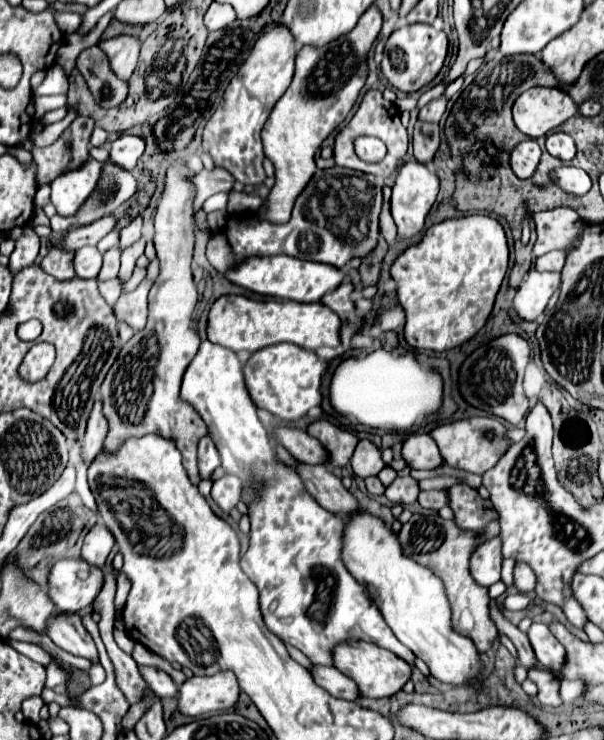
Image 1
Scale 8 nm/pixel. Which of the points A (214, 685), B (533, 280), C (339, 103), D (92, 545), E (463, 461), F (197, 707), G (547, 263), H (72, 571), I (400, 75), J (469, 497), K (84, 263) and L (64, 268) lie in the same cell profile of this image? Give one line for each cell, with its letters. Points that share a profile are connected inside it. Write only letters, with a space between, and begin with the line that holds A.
A F
B
C
D
E
G
H
I
J
K
L

